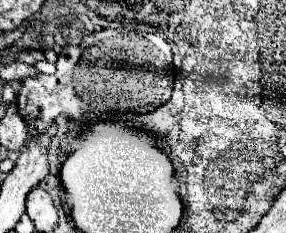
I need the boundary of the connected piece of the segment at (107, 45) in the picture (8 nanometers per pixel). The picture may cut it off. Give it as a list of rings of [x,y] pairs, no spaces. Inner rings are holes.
[[[113,27],[99,29],[93,35],[87,35],[77,47],[67,45],[61,49],[55,77],[43,73],[27,77],[21,83],[21,91],[17,95],[17,109],[25,123],[37,133],[45,133],[59,115],[79,119],[85,111],[123,111],[121,105],[127,103],[135,105],[135,111],[139,113],[153,111],[163,105],[173,93],[175,77],[171,61],[171,45],[161,35]],[[79,55],[83,55],[87,71],[83,71],[83,77],[73,77],[75,63],[81,63]],[[71,63],[73,75],[69,75]]]

